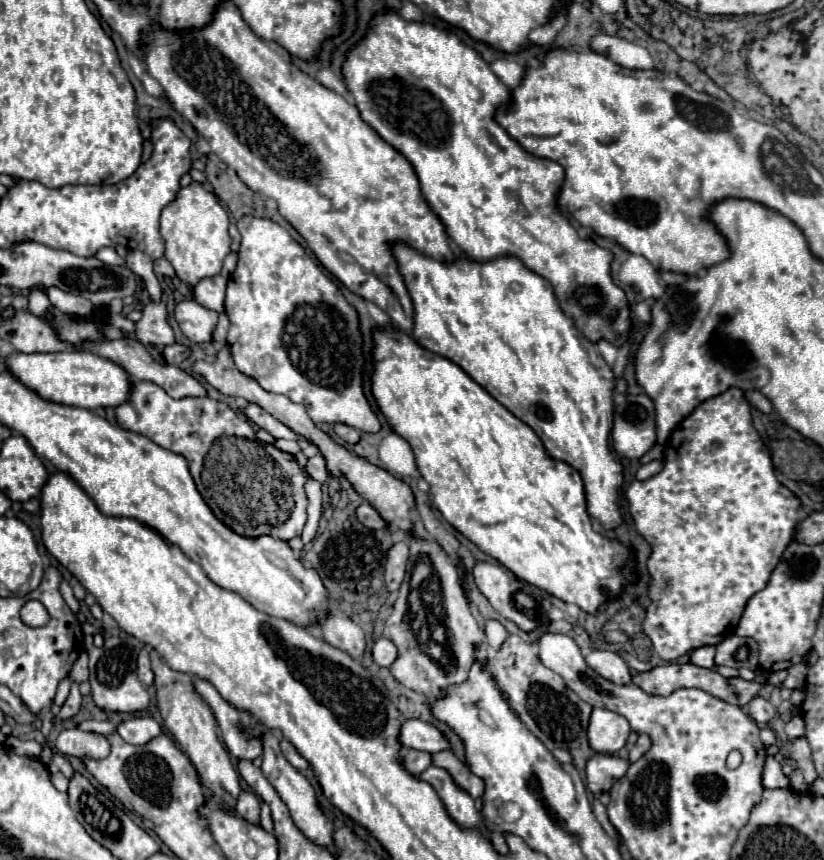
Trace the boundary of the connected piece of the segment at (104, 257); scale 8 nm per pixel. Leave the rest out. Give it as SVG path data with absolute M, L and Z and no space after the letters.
M102 248L98 254L96 254L98 260L102 260L104 264L112 264L112 266L118 266L122 264L122 258L116 254L114 248Z

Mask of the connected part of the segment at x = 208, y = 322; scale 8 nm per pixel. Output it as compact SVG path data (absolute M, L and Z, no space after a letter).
M184 300L184 302L176 304L174 318L178 320L186 338L200 344L200 342L212 340L212 330L218 322L218 312L212 312L200 304L196 304L196 300Z

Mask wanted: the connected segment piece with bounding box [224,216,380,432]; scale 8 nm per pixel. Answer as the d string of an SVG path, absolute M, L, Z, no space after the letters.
M242 216L238 220L238 230L242 234L238 266L228 279L224 302L230 318L228 346L232 348L238 370L254 378L264 390L284 394L292 402L302 404L314 422L342 422L362 432L378 432L380 422L362 392L364 356L356 310L306 250L302 256L302 246L286 228L268 218Z

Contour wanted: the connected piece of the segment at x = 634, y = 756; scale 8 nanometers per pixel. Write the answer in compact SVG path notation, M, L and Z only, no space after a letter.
M642 734L642 736L638 736L638 740L636 740L634 748L630 750L628 760L630 760L630 762L636 762L636 760L638 760L638 758L648 750L648 748L650 748L650 738L648 738L648 736L644 736L644 734Z

